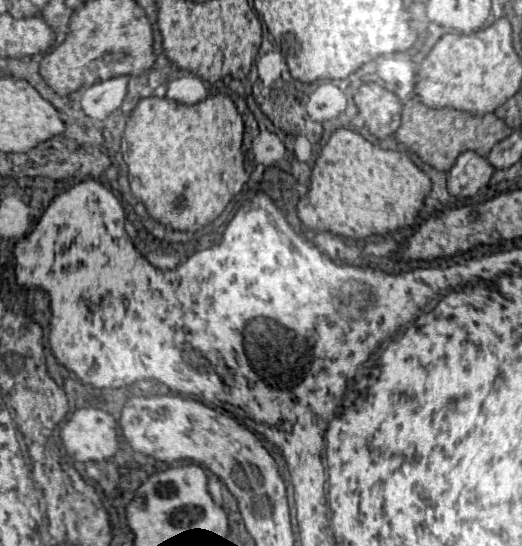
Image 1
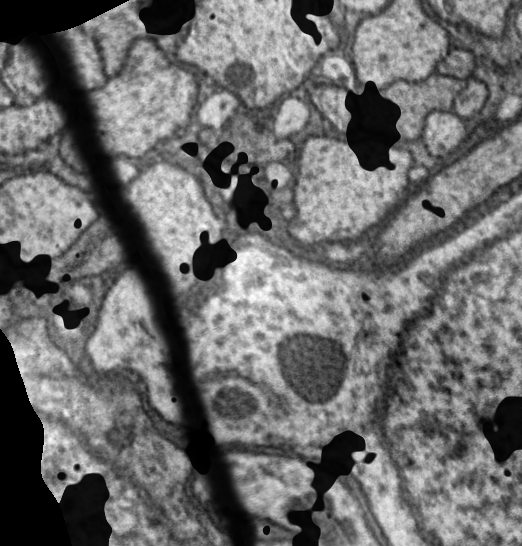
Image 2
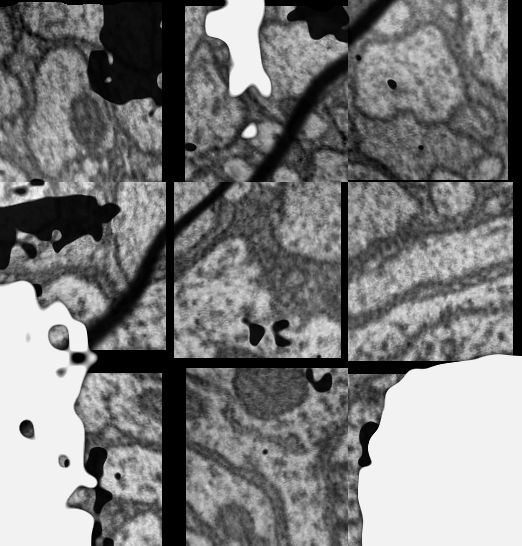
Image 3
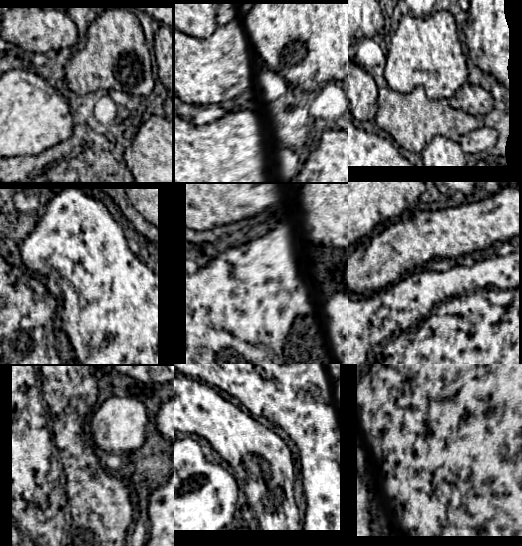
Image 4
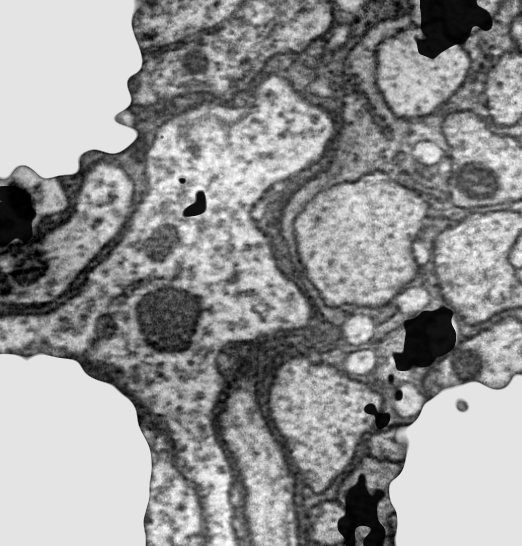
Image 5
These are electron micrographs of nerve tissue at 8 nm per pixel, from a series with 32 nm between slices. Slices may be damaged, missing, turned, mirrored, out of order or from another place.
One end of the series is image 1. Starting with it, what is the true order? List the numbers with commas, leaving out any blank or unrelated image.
1, 2, 3, 4, 5

